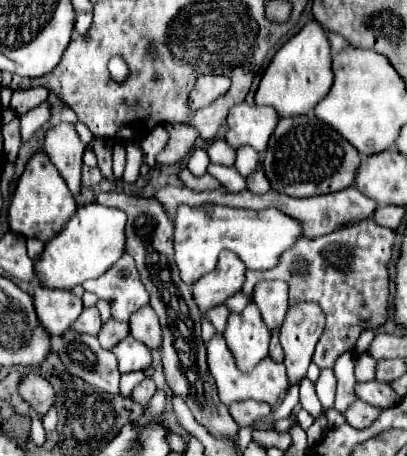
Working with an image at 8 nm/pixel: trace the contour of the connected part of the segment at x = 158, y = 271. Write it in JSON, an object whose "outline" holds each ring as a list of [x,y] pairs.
{"outline":[[[99,193],[97,201],[107,207],[117,207],[127,213],[127,253],[135,259],[141,281],[149,293],[149,303],[159,317],[163,337],[159,345],[165,381],[173,395],[181,397],[191,409],[193,417],[207,427],[213,435],[225,437],[235,435],[239,425],[231,419],[231,413],[219,403],[215,381],[207,369],[205,341],[201,339],[201,313],[195,307],[191,285],[187,285],[175,263],[173,251],[173,223],[165,207],[155,197],[135,197],[127,193]]]}

